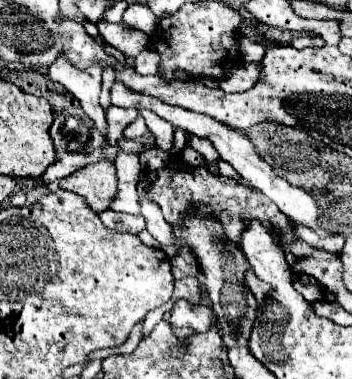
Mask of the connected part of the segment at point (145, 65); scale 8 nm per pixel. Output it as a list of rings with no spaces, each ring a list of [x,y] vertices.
[[[147,47],[145,51],[141,51],[135,59],[135,71],[139,75],[153,75],[159,71],[159,55],[155,55],[153,47]]]

